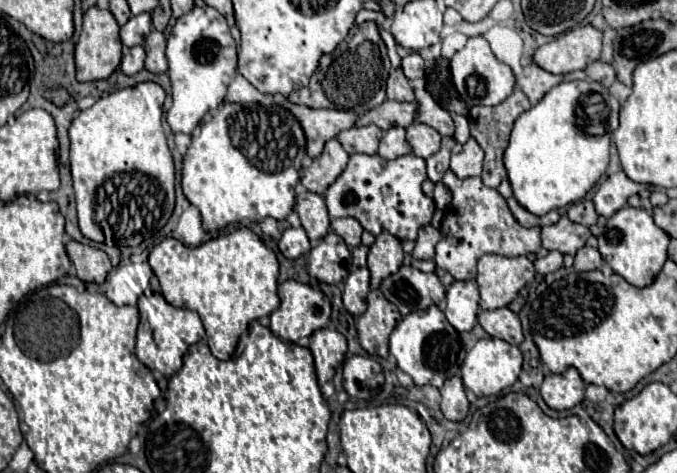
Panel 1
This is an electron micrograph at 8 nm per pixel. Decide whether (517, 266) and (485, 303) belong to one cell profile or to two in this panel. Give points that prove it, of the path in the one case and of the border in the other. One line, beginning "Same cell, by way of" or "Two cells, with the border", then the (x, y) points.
Same cell, by way of (499, 286)

